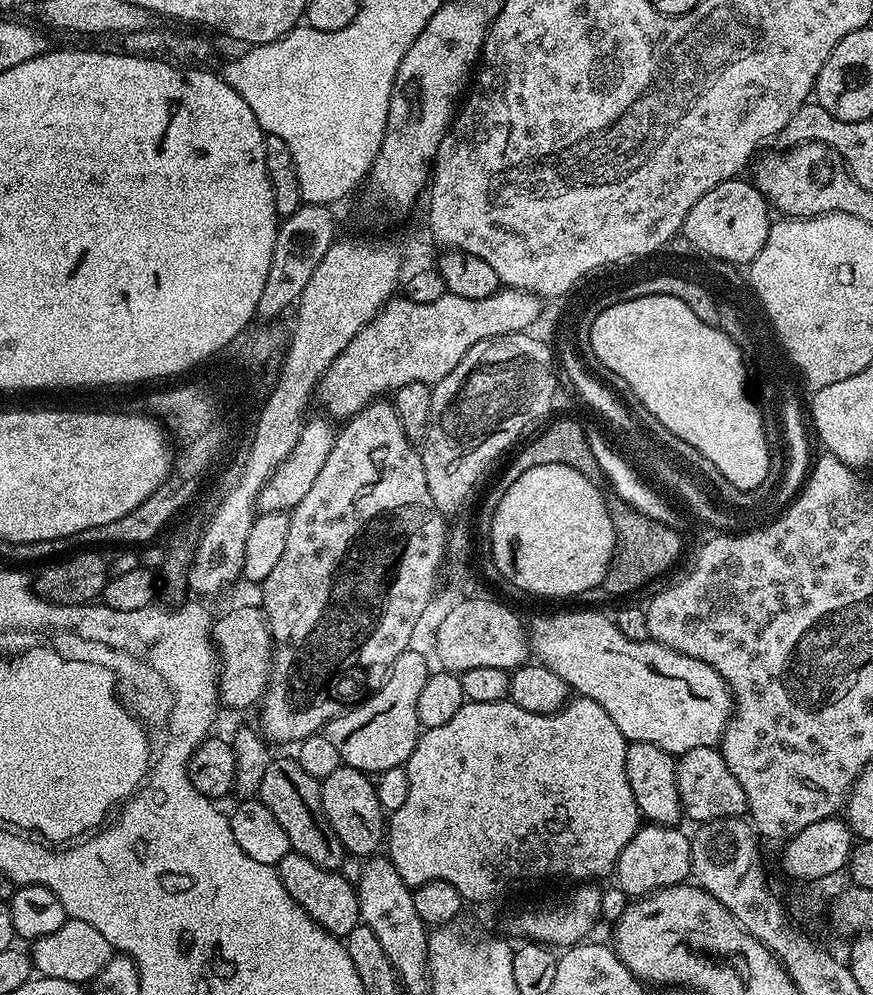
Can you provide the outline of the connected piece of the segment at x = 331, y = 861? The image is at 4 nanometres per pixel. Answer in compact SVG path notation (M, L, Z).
M277 755L266 769L258 798L270 810L292 843L292 851L310 858L318 866L343 869L346 859L344 843L336 836L322 806L321 781L315 780L291 755Z

